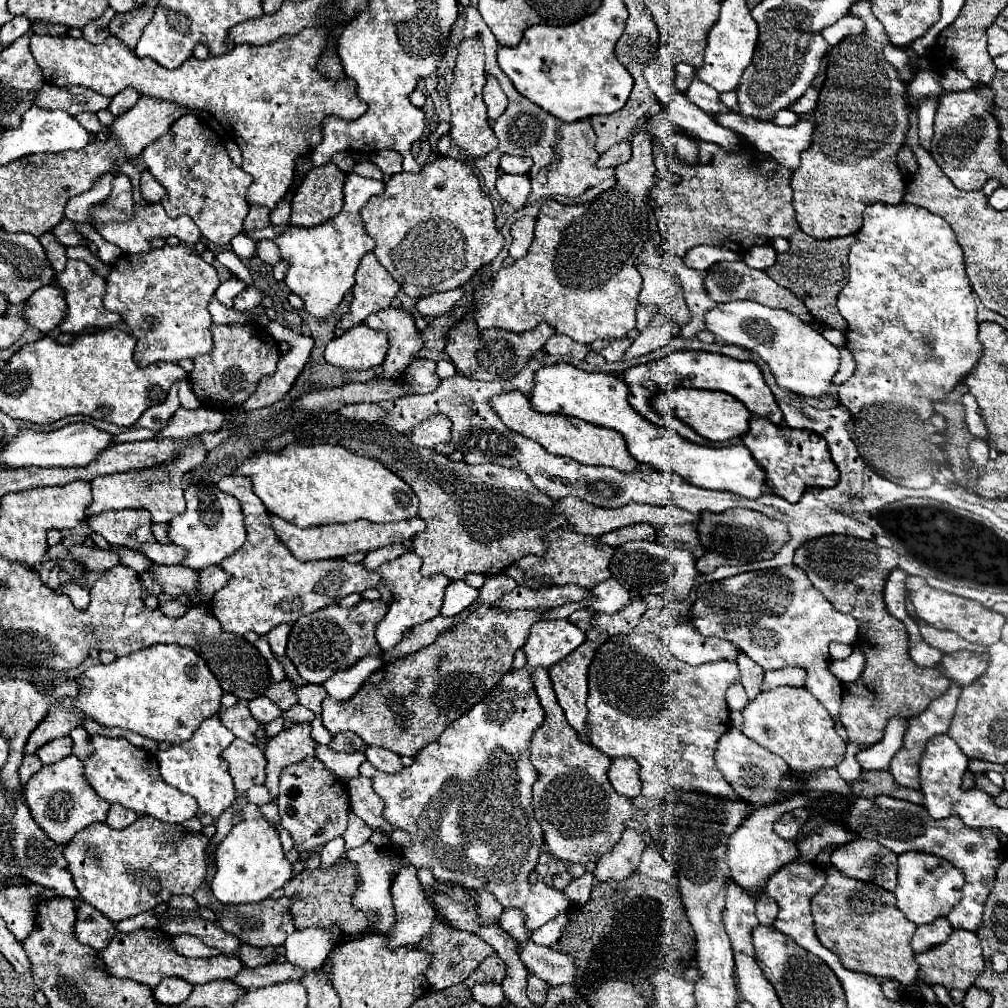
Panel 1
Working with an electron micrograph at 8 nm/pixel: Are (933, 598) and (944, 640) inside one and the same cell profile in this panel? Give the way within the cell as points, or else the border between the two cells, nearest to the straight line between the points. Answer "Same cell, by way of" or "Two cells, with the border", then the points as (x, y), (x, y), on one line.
Two cells, with the border (923, 621), (932, 625), (935, 629), (955, 632), (958, 636), (971, 643), (978, 643), (988, 648)

